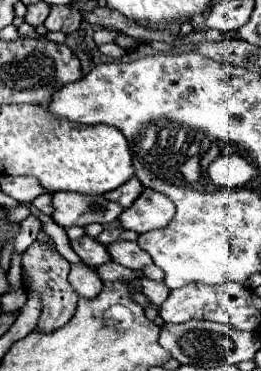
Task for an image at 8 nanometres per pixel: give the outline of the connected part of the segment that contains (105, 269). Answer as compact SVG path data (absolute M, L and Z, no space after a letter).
M107 262L101 268L97 268L97 272L99 272L99 276L103 280L111 280L111 282L115 282L115 280L131 280L133 276L141 276L141 272L129 270L125 266L117 264L117 262Z

